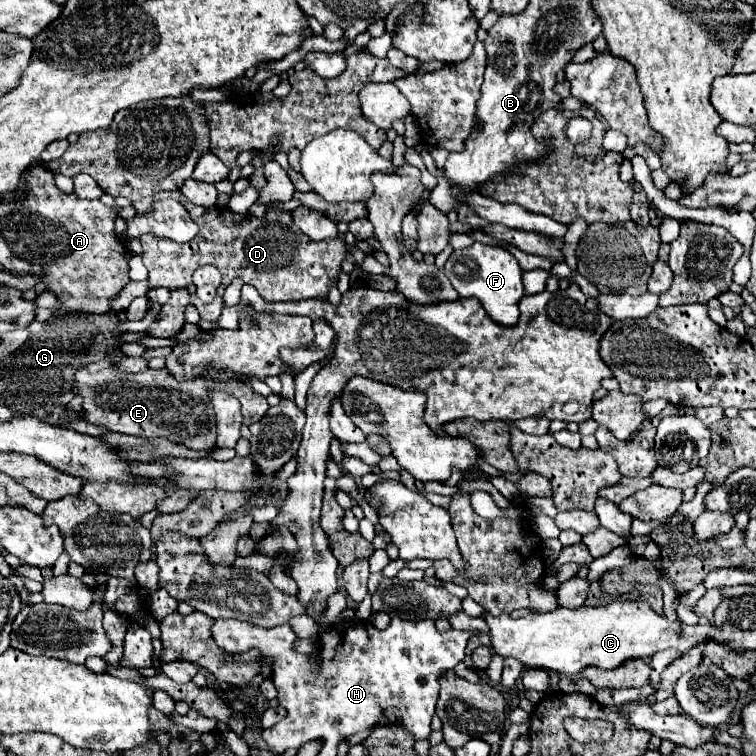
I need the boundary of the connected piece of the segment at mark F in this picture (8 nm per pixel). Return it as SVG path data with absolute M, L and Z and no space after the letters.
M475 242L469 248L463 250L453 250L445 268L447 278L451 280L453 288L459 292L459 296L475 296L497 324L513 326L519 320L519 300L525 296L523 292L523 282L521 282L521 266L517 258L499 246L487 246L481 242Z

